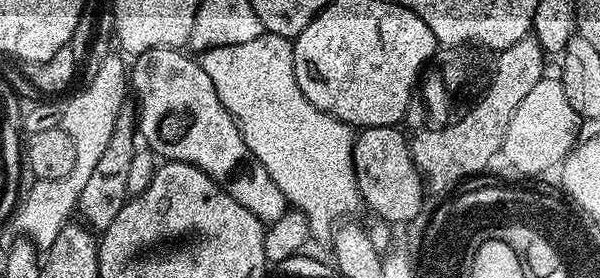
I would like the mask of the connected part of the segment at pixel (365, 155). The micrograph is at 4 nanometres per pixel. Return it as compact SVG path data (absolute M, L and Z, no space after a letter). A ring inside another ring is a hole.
M394 126L364 128L354 141L354 173L358 191L365 207L371 208L377 219L390 224L406 224L418 216L422 208L424 181L410 153L410 141Z

